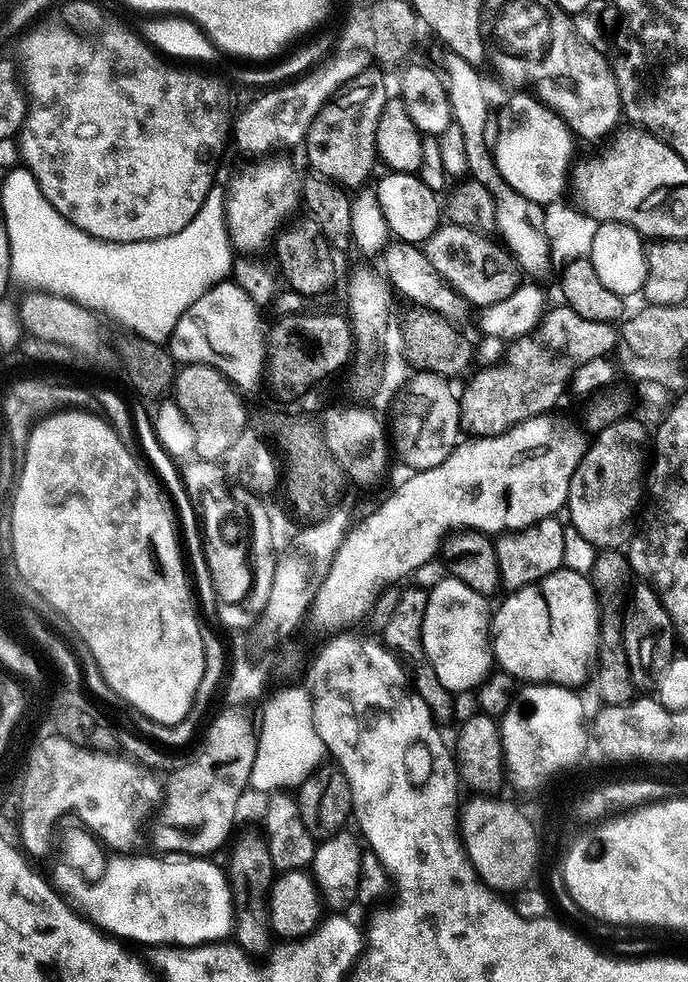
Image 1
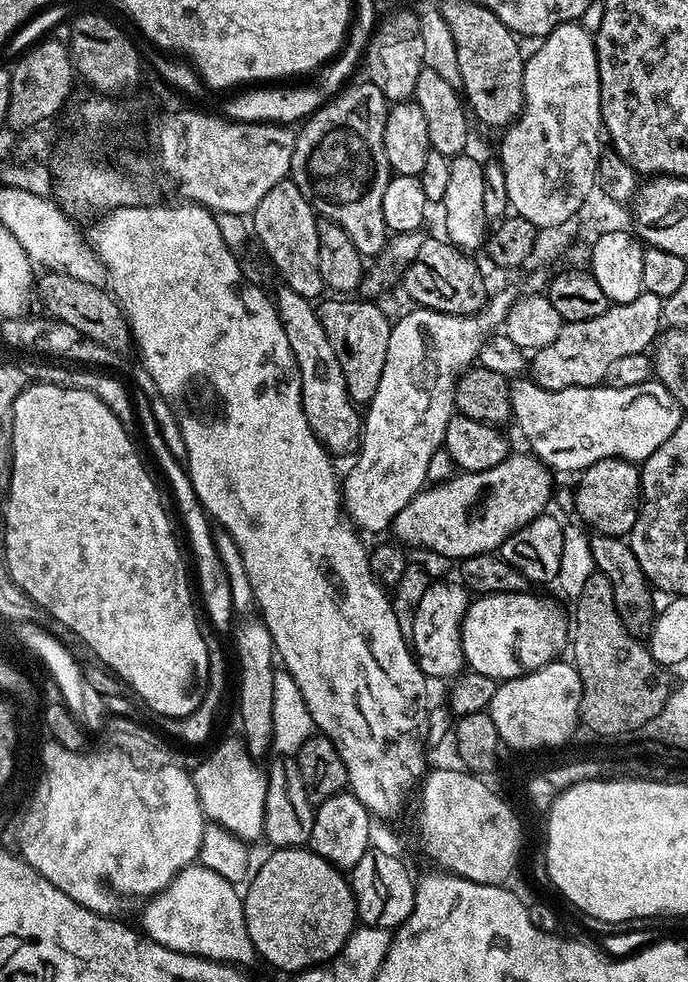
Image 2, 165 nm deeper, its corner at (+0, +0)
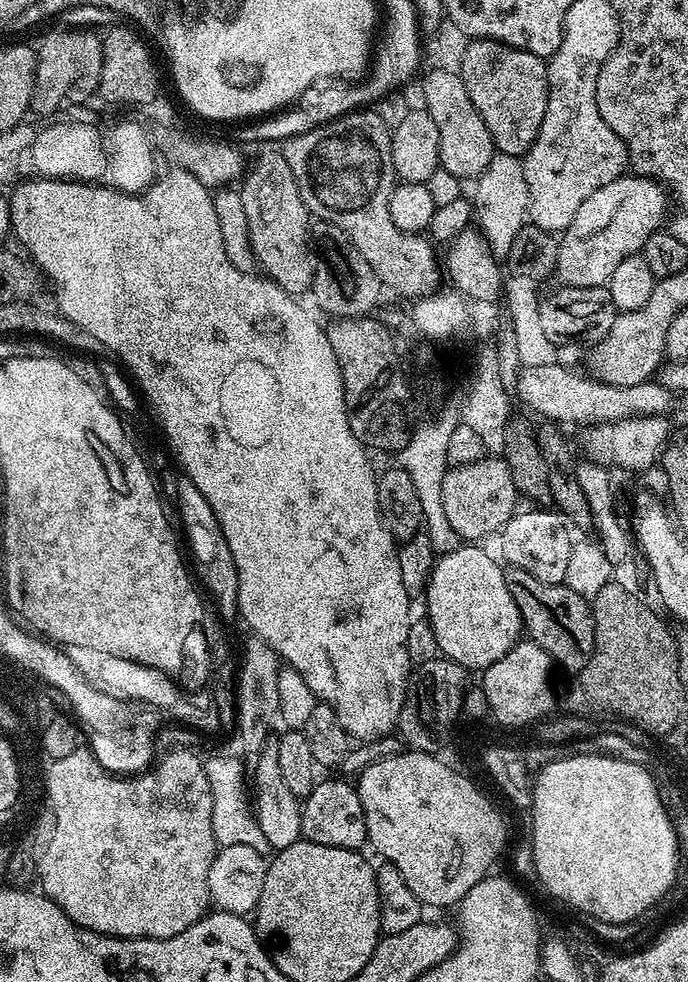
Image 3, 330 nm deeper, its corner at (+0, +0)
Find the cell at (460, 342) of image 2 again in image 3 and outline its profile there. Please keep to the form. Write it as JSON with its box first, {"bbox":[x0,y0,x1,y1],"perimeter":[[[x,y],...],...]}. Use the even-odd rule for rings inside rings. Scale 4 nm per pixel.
{"bbox":[554,174,670,288],"perimeter":[[[635,174],[622,175],[614,182],[608,182],[606,186],[594,190],[594,193],[578,206],[573,221],[564,229],[557,241],[557,262],[554,274],[559,278],[558,282],[571,288],[574,286],[605,287],[618,263],[643,251],[650,234],[663,227],[669,211],[668,204],[670,205],[670,200],[663,185]]]}

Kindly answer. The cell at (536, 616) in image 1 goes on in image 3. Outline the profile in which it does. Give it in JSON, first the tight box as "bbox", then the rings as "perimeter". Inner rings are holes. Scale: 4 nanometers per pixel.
{"bbox":[426,546,522,670],"perimeter":[[[461,546],[455,552],[443,553],[432,566],[432,576],[428,579],[426,589],[426,619],[434,630],[434,638],[438,638],[441,653],[469,670],[489,668],[491,664],[498,662],[498,658],[505,656],[522,636],[520,611],[518,606],[514,606],[514,598],[510,598],[510,590],[506,590],[504,568],[498,563],[495,555],[492,557],[480,548],[483,547]]]}

